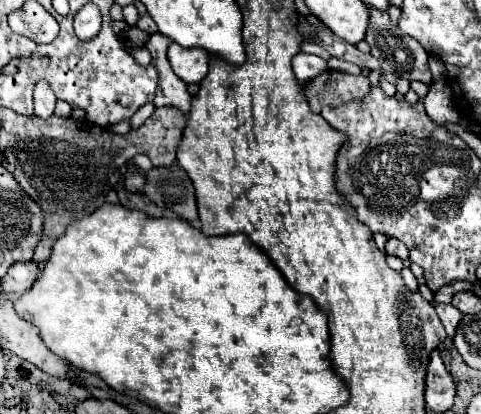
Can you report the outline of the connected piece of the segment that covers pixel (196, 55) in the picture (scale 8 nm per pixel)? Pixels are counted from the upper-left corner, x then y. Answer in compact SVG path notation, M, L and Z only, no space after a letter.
M171 44L167 52L167 60L173 68L173 72L185 82L201 82L209 68L209 52L201 48L183 48L179 44Z

